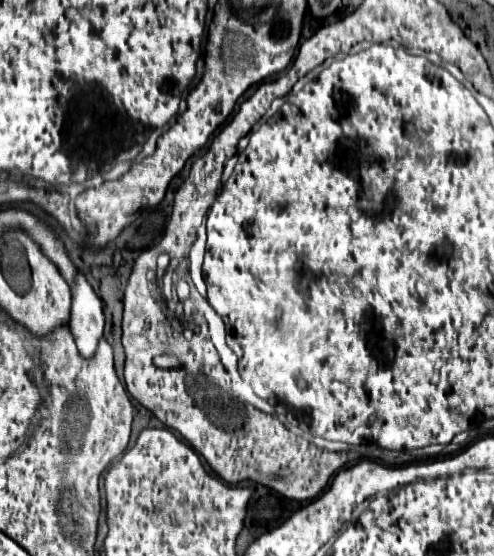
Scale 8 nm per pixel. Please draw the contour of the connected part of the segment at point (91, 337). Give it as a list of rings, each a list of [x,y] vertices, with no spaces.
[[[76,270],[72,292],[72,312],[70,312],[70,328],[74,330],[78,350],[90,358],[98,346],[98,338],[104,332],[104,314],[102,300],[94,294],[92,286],[86,280],[86,274]]]

